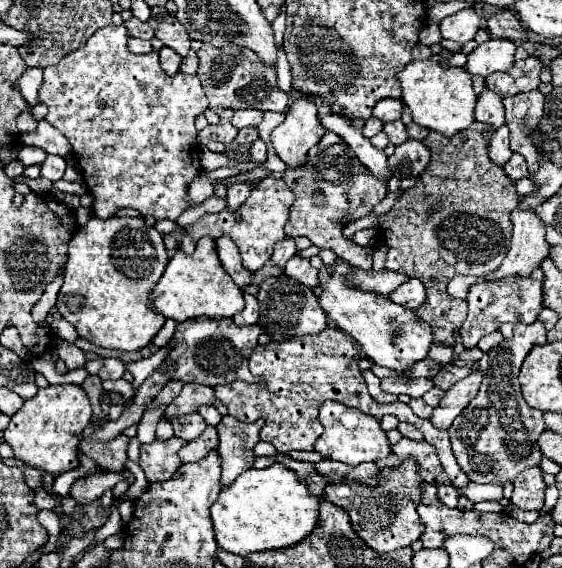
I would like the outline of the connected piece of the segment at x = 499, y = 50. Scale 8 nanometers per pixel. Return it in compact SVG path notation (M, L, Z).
M490 39L478 45L464 65L464 71L470 75L486 77L496 71L508 71L514 65L514 51L516 43L508 39Z

